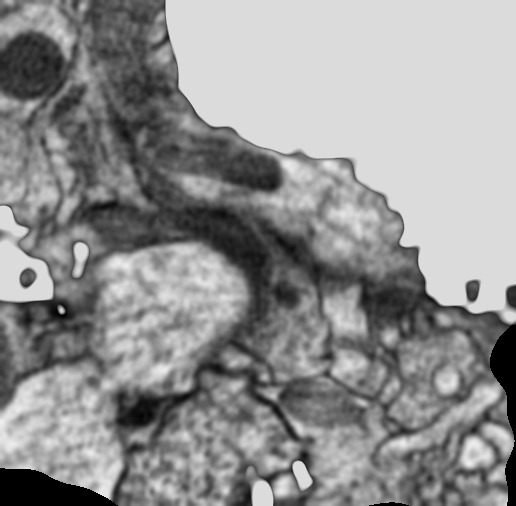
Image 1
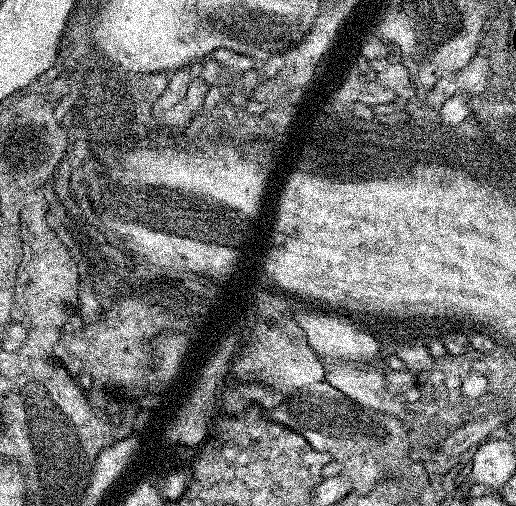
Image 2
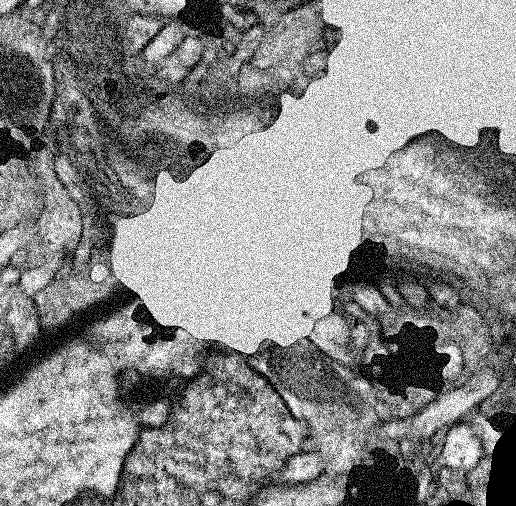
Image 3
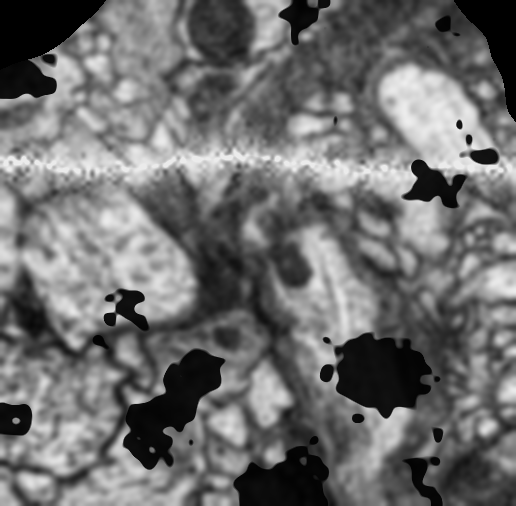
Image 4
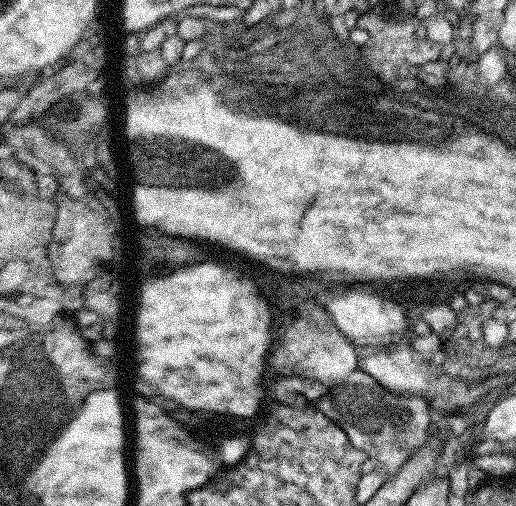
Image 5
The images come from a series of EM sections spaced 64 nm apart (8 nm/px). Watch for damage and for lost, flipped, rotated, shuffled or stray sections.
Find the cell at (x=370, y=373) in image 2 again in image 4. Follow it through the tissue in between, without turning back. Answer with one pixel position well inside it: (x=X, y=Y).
(x=231, y=425)

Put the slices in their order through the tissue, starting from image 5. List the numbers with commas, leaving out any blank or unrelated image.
5, 2, 3, 1, 4

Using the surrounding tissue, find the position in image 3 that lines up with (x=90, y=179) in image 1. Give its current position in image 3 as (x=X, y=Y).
(x=110, y=207)

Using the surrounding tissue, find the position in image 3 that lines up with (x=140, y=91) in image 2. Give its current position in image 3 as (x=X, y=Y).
(x=127, y=31)

